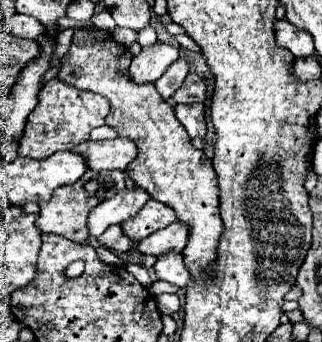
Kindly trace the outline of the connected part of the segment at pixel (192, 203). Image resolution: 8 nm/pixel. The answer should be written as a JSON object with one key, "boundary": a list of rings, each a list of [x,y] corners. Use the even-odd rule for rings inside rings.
{"boundary":[[[79,29],[73,35],[67,55],[61,57],[57,79],[77,89],[93,91],[109,99],[110,113],[106,125],[115,129],[119,137],[127,137],[137,145],[137,157],[127,165],[125,173],[133,183],[169,205],[177,213],[177,221],[187,225],[189,239],[183,249],[185,267],[193,281],[211,281],[215,277],[209,267],[217,261],[217,245],[223,233],[223,221],[217,213],[219,189],[211,159],[189,141],[185,127],[177,121],[171,105],[167,105],[153,85],[133,85],[129,81],[131,53],[119,45],[107,31]]]}

